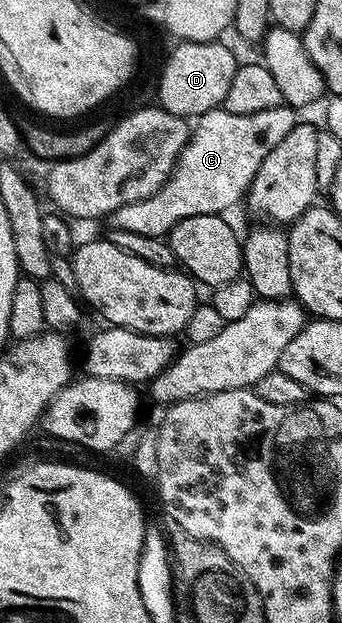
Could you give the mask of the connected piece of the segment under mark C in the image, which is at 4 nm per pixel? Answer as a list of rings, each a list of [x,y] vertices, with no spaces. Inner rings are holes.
[[[288,105],[263,109],[263,113],[240,115],[218,109],[198,115],[168,181],[151,197],[115,209],[107,216],[108,226],[114,231],[143,233],[143,237],[159,239],[168,236],[169,231],[175,229],[179,221],[187,221],[187,217],[228,212],[228,207],[248,196],[259,165],[263,165],[267,153],[297,127],[297,115],[298,112]]]

